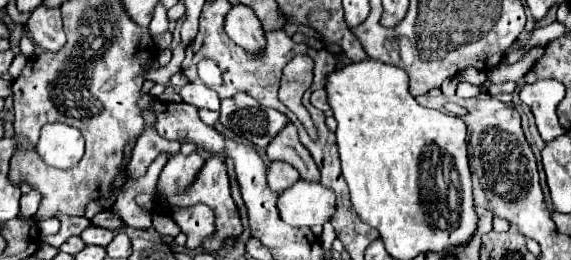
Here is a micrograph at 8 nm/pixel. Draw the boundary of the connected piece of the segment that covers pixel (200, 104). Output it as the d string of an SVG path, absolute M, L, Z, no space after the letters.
M187 84L181 88L183 102L195 106L195 108L207 108L207 110L219 110L219 96L215 90L207 88L205 84Z

